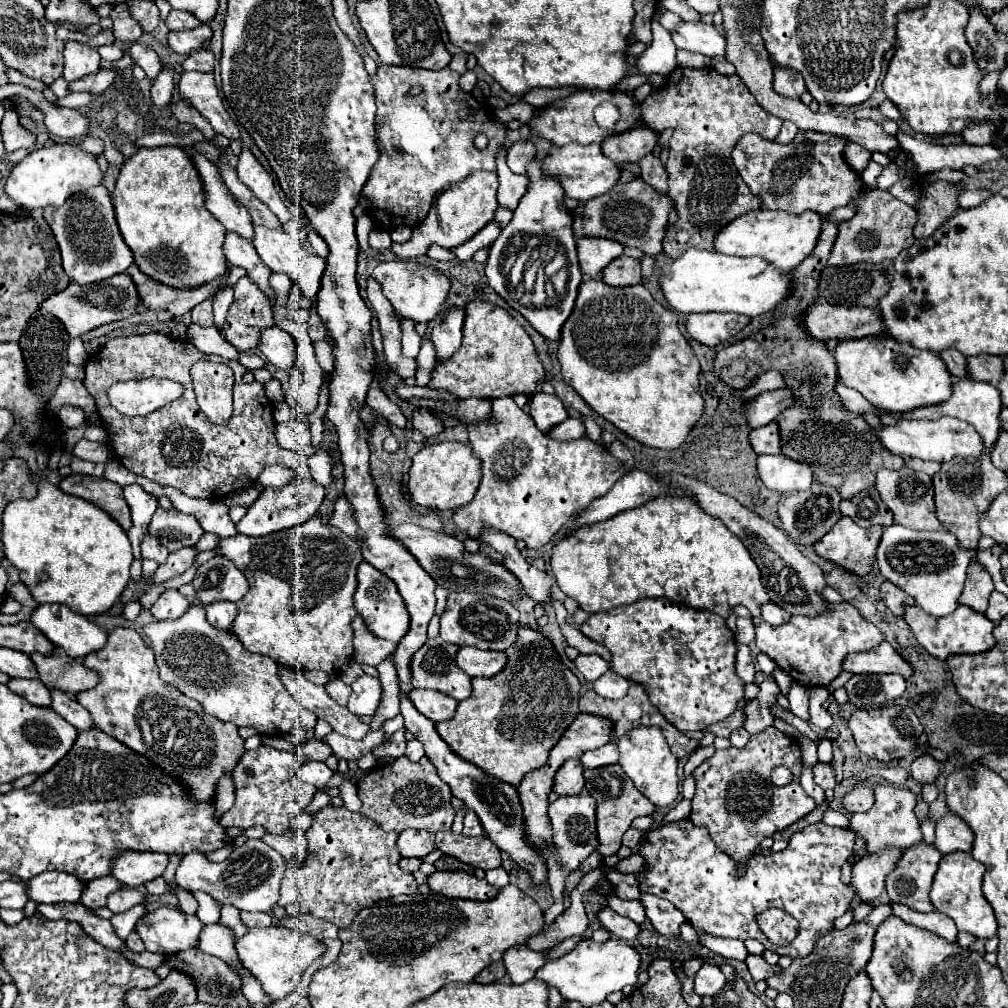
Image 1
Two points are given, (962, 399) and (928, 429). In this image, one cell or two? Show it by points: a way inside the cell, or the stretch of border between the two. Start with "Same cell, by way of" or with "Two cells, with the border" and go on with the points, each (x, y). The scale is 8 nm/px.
Two cells, with the border (899, 418), (907, 420), (938, 420), (947, 415), (948, 417), (955, 417), (956, 419), (971, 423), (981, 437), (985, 453)

